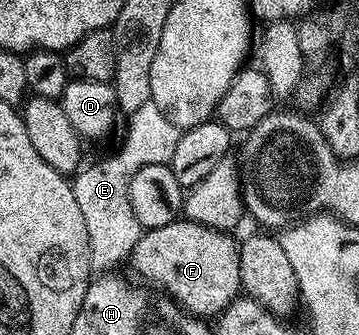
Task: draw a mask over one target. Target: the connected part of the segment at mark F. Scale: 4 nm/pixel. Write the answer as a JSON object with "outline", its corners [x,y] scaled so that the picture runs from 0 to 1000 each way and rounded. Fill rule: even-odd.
{"outline":[[[490,654],[460,678],[407,687],[396,704],[359,755],[368,797],[426,860],[457,863],[471,884],[490,887],[532,931],[524,937],[535,949],[565,952],[574,934],[607,937],[635,901],[669,884],[666,731],[641,693]]]}

